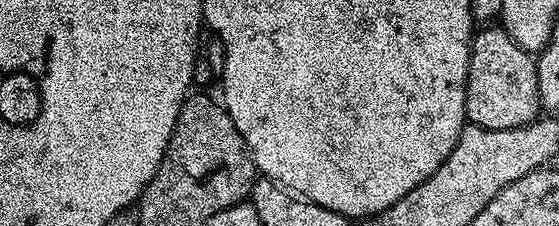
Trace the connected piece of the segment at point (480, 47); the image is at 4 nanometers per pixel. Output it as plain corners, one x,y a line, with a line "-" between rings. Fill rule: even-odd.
485,27
469,46
469,74
465,88
465,115
472,124
488,129
530,125
542,112
534,54
519,47
500,27

